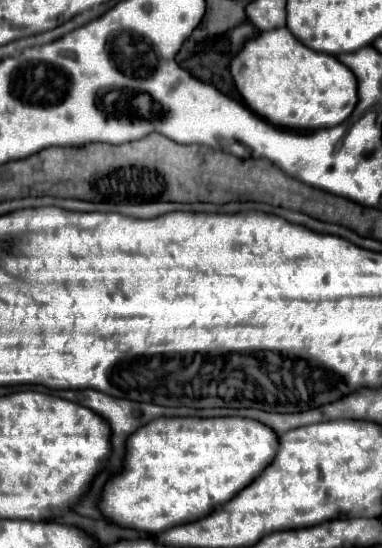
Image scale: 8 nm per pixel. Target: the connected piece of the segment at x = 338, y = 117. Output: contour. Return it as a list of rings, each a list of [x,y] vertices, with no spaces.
[[[286,27],[246,41],[242,51],[232,59],[230,71],[248,109],[276,127],[298,131],[334,127],[350,117],[358,101],[354,73],[338,63],[336,57],[302,47]]]

